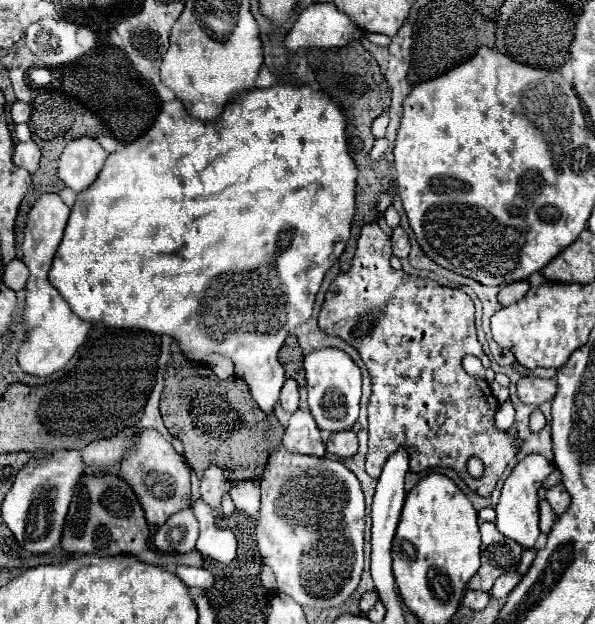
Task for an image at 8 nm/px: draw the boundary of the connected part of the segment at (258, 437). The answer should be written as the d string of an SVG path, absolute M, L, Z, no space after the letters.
M172 342L170 350L172 358L166 366L160 412L168 432L182 440L190 468L198 474L198 478L202 478L204 470L210 466L222 468L226 478L232 482L254 480L240 476L262 478L268 456L282 444L284 428L278 424L276 416L266 416L258 410L254 400L242 400L242 380L238 376L218 380L208 366L188 360L176 342Z

